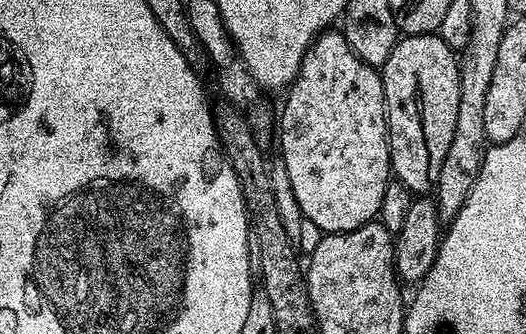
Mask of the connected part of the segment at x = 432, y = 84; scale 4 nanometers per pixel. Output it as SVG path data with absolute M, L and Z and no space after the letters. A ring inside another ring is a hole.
M414 33L401 36L396 46L390 51L390 59L386 59L382 67L382 76L384 78L384 112L388 119L388 147L396 145L396 149L428 149L428 173L432 173L432 169L436 169L436 157L440 157L440 153L445 153L444 145L450 145L450 139L454 139L454 123L458 119L460 99L460 62L457 50L451 49L436 33Z

